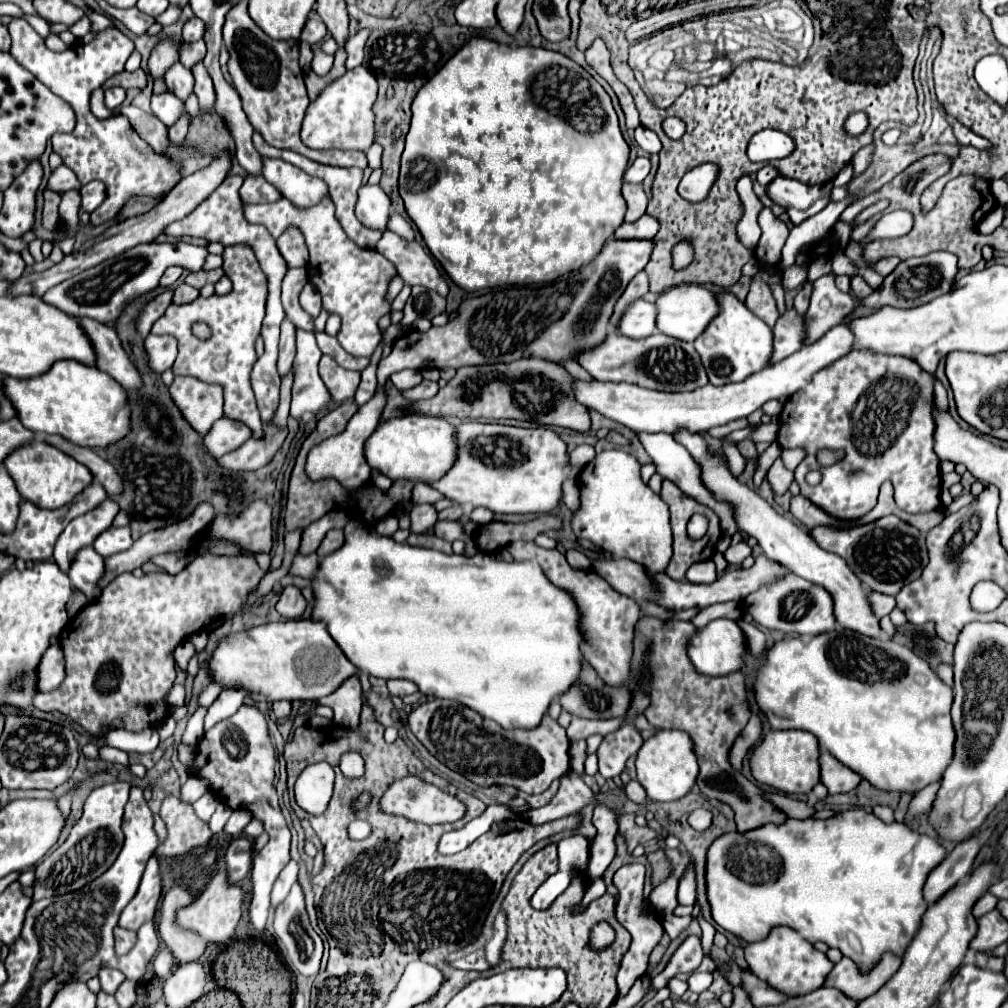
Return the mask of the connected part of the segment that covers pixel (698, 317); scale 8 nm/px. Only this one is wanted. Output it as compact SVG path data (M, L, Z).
M680 284L680 286L674 286L666 292L662 292L656 300L656 308L658 308L658 314L656 314L658 332L684 340L684 342L692 342L694 338L698 338L700 332L706 330L710 320L720 310L714 294L700 284Z

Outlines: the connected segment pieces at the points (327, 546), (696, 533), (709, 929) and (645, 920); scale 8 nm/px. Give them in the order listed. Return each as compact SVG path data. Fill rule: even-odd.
M330 530L330 532L324 536L324 540L320 542L320 548L316 550L316 554L318 554L320 558L324 558L326 554L338 550L342 544L344 544L344 534L342 534L342 530Z
M694 514L688 522L688 536L694 540L702 538L706 534L706 528L708 528L708 518L702 514Z
M702 912L698 914L698 922L700 922L700 928L702 928L702 948L704 948L704 952L708 954L710 948L712 948L712 938L714 938L716 930L714 930L714 926L702 916Z
M634 862L634 864L626 864L626 866L618 868L616 874L614 874L614 886L618 888L618 920L631 935L630 947L624 954L624 958L622 958L620 969L616 976L618 995L626 996L628 990L632 988L632 984L646 974L650 952L660 942L660 938L664 934L664 926L662 926L658 914L644 910L644 892L642 892L644 866L642 864Z

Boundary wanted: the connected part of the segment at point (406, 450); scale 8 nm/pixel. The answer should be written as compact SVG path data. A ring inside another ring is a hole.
M424 414L396 416L396 418L390 418L390 420L384 420L372 432L372 436L364 444L364 456L366 456L366 462L372 470L382 472L384 476L388 476L392 480L408 478L408 480L432 482L432 480L442 478L456 460L456 428L444 418L434 418L434 416L424 416Z

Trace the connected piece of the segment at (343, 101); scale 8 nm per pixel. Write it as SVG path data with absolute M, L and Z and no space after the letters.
M358 66L348 70L344 76L330 82L316 100L310 102L302 122L302 142L310 148L338 148L338 150L360 150L366 152L374 144L374 102L378 94L376 76L368 68Z

